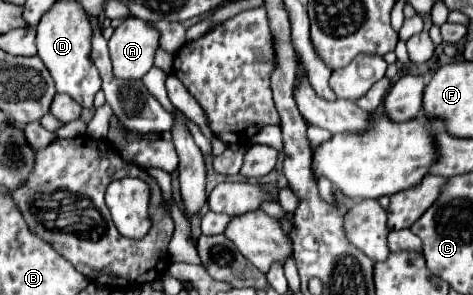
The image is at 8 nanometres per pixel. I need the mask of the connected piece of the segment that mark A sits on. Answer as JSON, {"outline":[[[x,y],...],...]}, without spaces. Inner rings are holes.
{"outline":[[[127,18],[109,40],[113,76],[121,80],[141,80],[153,66],[153,54],[159,48],[159,32],[143,20]]]}

